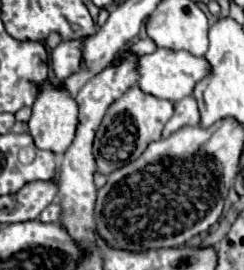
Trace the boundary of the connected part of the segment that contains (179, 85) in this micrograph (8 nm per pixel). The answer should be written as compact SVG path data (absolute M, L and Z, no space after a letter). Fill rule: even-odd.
M156 49L152 55L142 55L140 57L140 89L144 93L150 93L160 99L168 101L180 101L182 97L192 95L194 85L202 81L210 73L210 65L206 65L204 57L194 57L192 53L186 51L174 51L174 49Z

